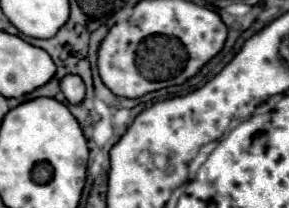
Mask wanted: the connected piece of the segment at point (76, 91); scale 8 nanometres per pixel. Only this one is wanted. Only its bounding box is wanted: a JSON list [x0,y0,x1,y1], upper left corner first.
[61,74,85,104]

